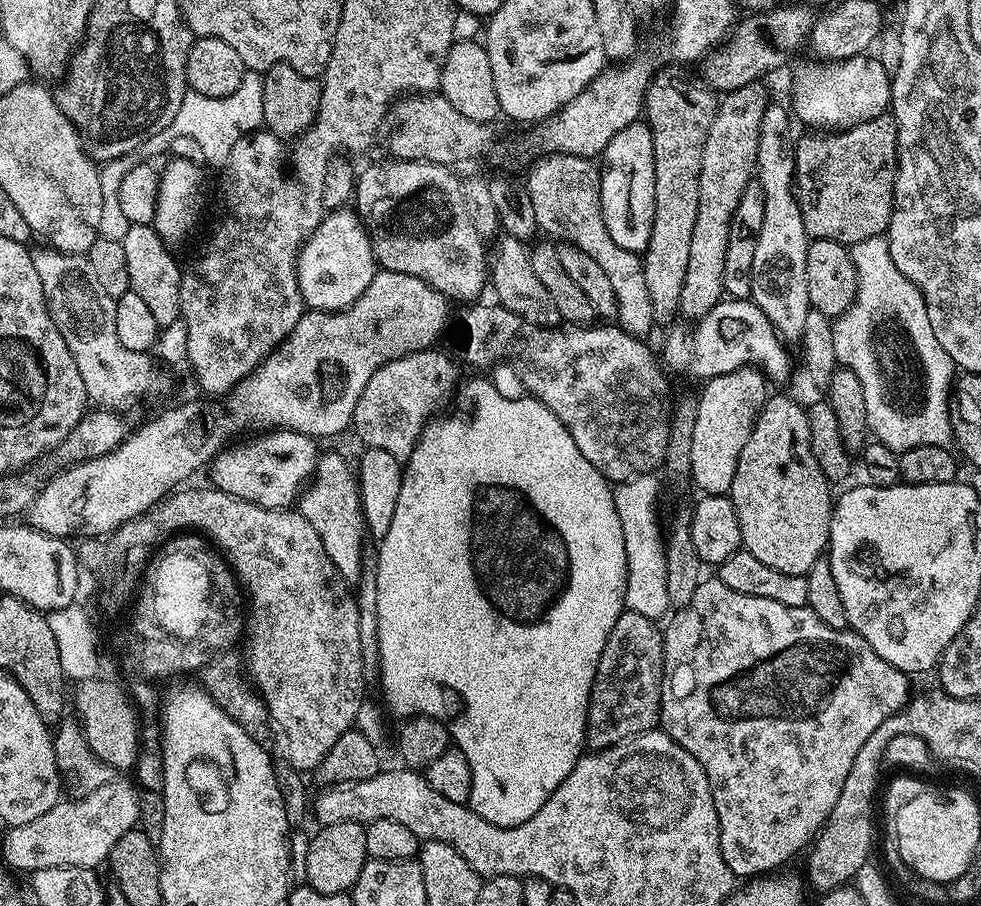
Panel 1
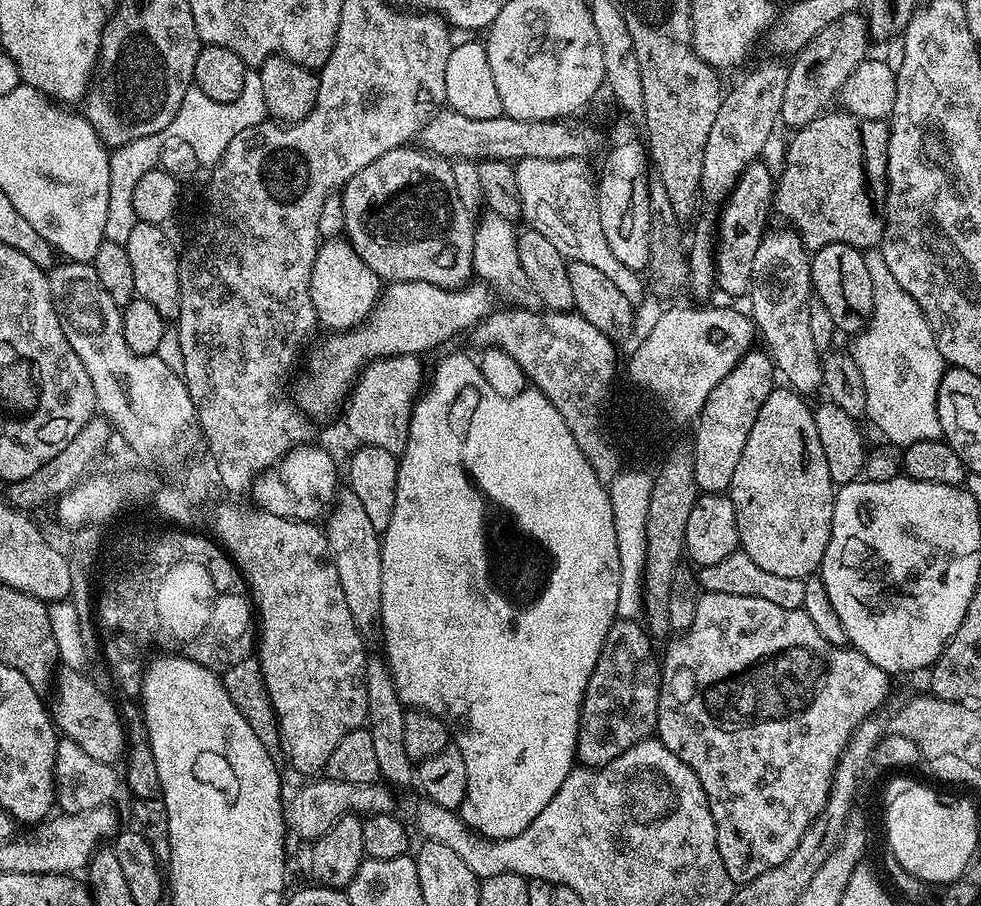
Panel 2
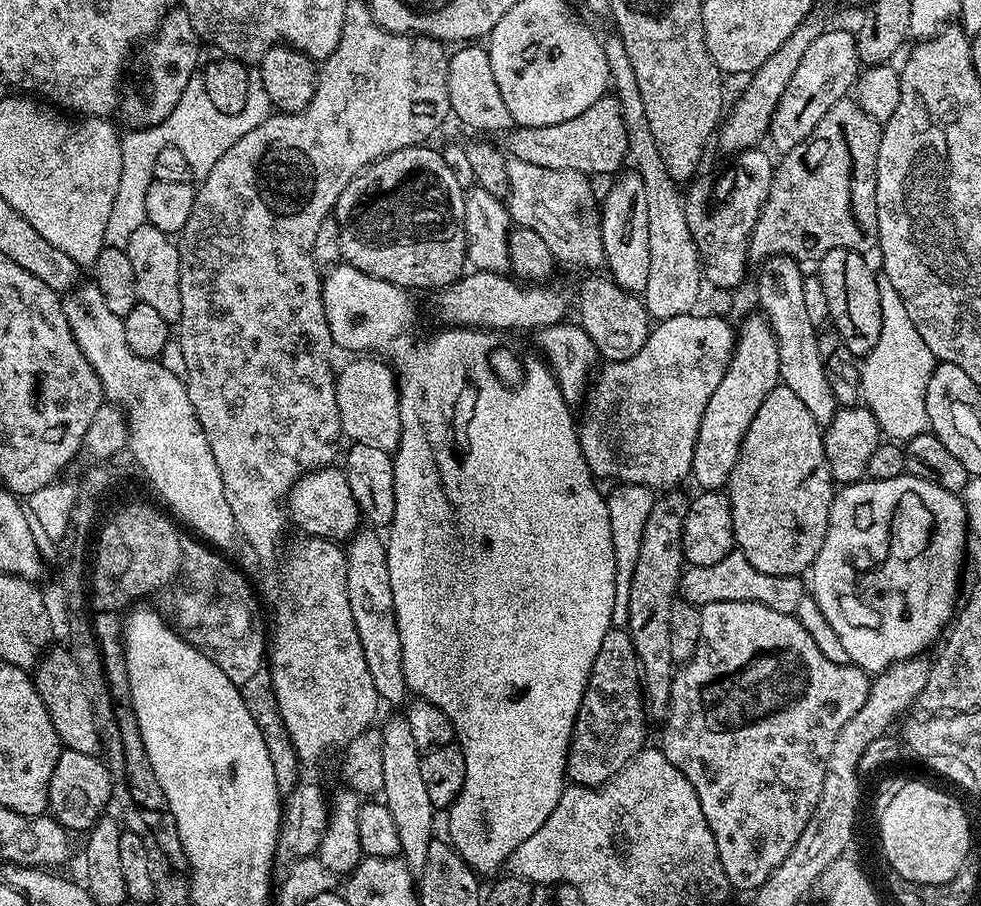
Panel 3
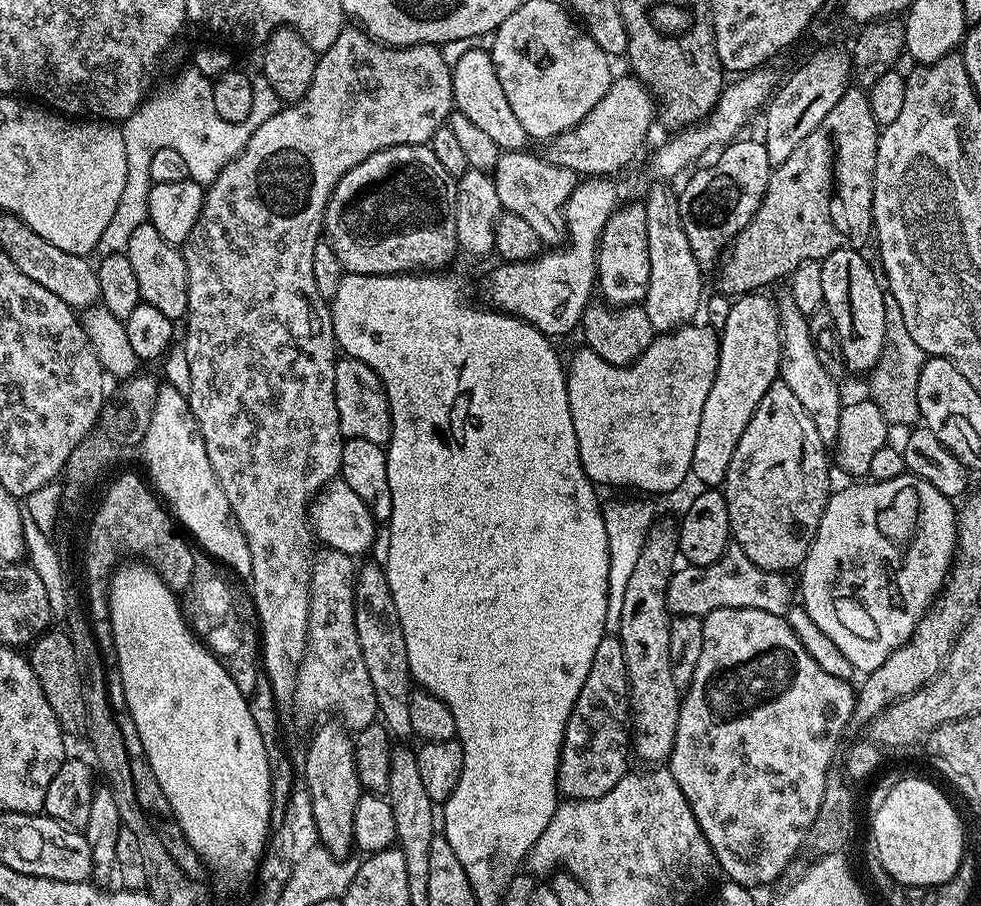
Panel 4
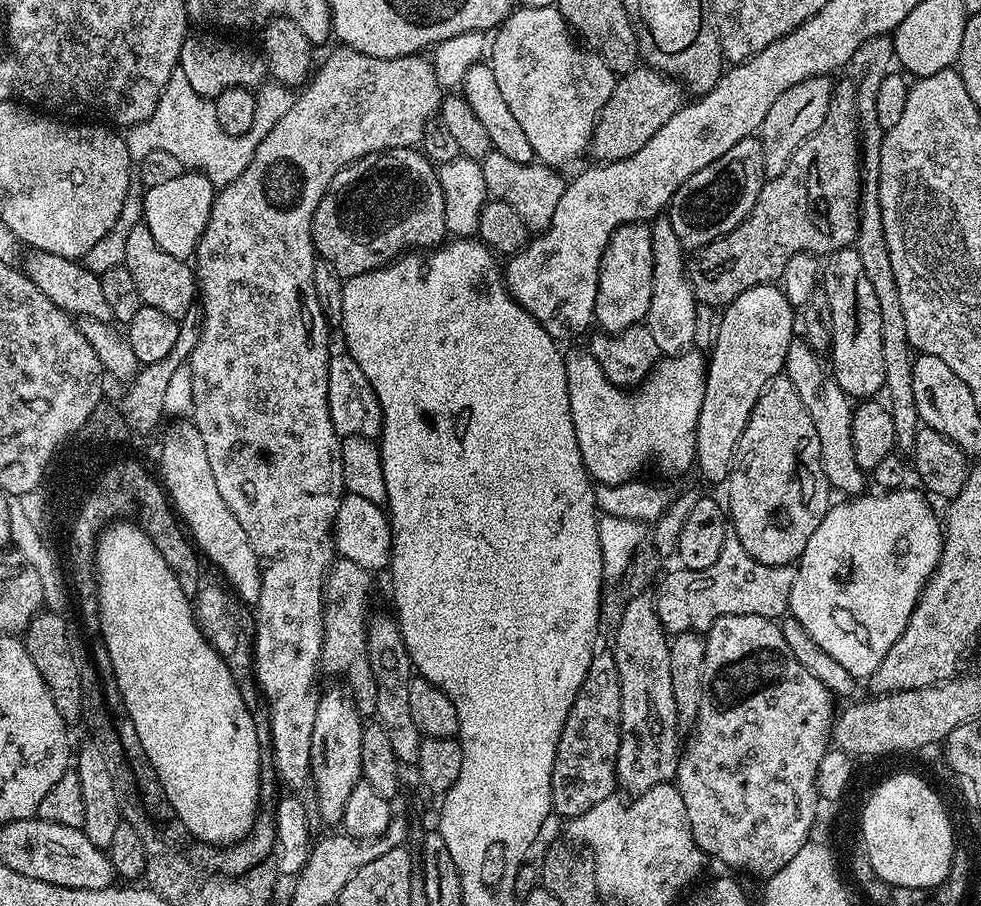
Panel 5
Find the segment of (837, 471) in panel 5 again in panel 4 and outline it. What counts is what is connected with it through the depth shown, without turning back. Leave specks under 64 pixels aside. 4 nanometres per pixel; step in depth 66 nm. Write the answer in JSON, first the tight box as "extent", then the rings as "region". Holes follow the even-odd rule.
{"extent":[778,299,845,446],"region":[[[781,299],[778,304],[780,310],[780,374],[779,379],[786,382],[802,402],[806,414],[810,414],[810,422],[818,426],[818,438],[822,438],[825,446],[835,445],[839,436],[838,422],[842,419],[845,401],[840,400],[840,388],[837,377],[826,374],[822,362],[818,362],[818,350],[814,350],[814,338],[810,338],[808,317],[794,306],[791,299]]]}

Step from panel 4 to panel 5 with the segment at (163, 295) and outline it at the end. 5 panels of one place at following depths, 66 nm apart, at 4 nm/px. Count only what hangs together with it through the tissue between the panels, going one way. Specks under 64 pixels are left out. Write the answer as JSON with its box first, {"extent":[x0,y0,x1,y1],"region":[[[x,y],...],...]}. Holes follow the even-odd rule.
{"extent":[123,222,198,321],"region":[[[141,222],[134,226],[134,230],[130,230],[126,237],[126,258],[123,265],[130,270],[134,283],[138,285],[143,307],[162,310],[162,314],[170,314],[170,318],[179,321],[197,303],[198,285],[193,265],[187,259],[166,254],[166,250],[154,242],[154,234],[150,234],[147,224]]]}

